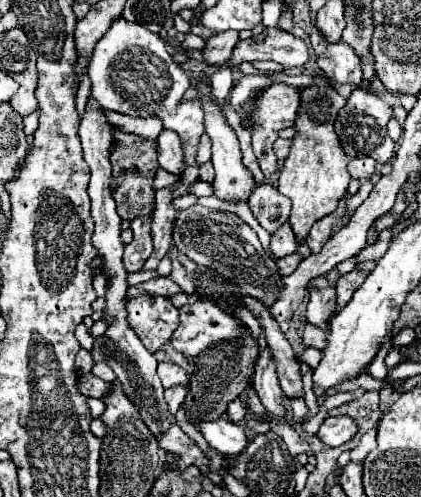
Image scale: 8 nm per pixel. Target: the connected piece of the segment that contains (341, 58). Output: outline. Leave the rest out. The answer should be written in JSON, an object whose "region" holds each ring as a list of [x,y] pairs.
{"region":[[[316,28],[310,32],[310,44],[316,50],[318,56],[318,66],[320,70],[326,72],[326,76],[336,82],[352,82],[360,84],[362,82],[362,68],[360,68],[360,58],[356,52],[344,42],[328,42]]]}

